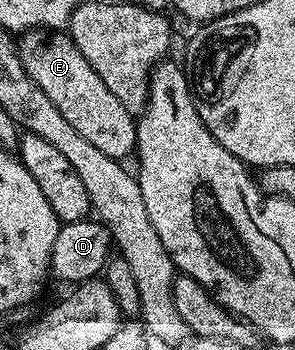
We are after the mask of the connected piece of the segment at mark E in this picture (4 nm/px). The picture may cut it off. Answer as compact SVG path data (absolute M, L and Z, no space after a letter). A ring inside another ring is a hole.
M44 26L33 27L23 33L18 40L20 61L22 66L26 66L26 74L34 78L34 82L43 90L46 98L50 98L50 102L58 106L58 114L62 114L62 118L66 118L66 122L70 122L70 126L74 126L74 130L78 130L78 134L86 138L86 142L94 142L94 146L98 146L102 154L115 160L123 161L124 156L131 157L136 146L136 120L133 113L128 112L126 106L122 106L122 102L114 98L114 94L110 94L106 82L102 82L102 78L94 74L94 66L90 66L90 62L82 58L82 50L78 50L71 36L63 31L60 31L61 33L47 32L46 29L40 27Z

